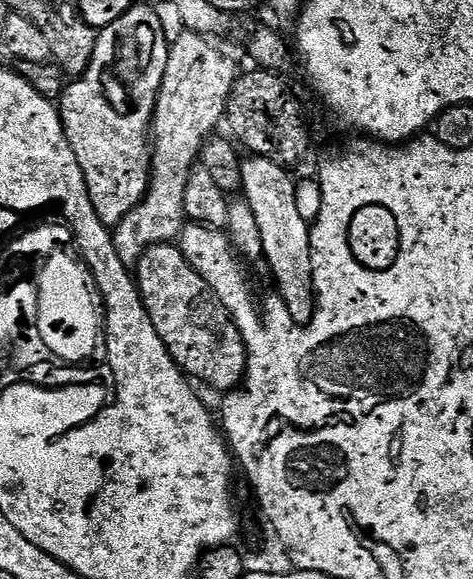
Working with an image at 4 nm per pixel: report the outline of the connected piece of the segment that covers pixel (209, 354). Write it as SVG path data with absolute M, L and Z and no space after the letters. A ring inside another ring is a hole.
M171 243L155 244L147 248L134 266L134 279L136 287L140 289L140 301L150 314L150 322L154 322L154 330L158 330L162 342L172 355L172 361L180 367L181 372L187 374L193 381L201 380L202 383L217 388L220 394L227 394L241 387L244 368L248 365L248 351L242 334L232 321L226 306L222 306L222 302L216 297L216 292L210 290L202 274L198 274L198 270L194 270L190 262L186 262L179 247Z

